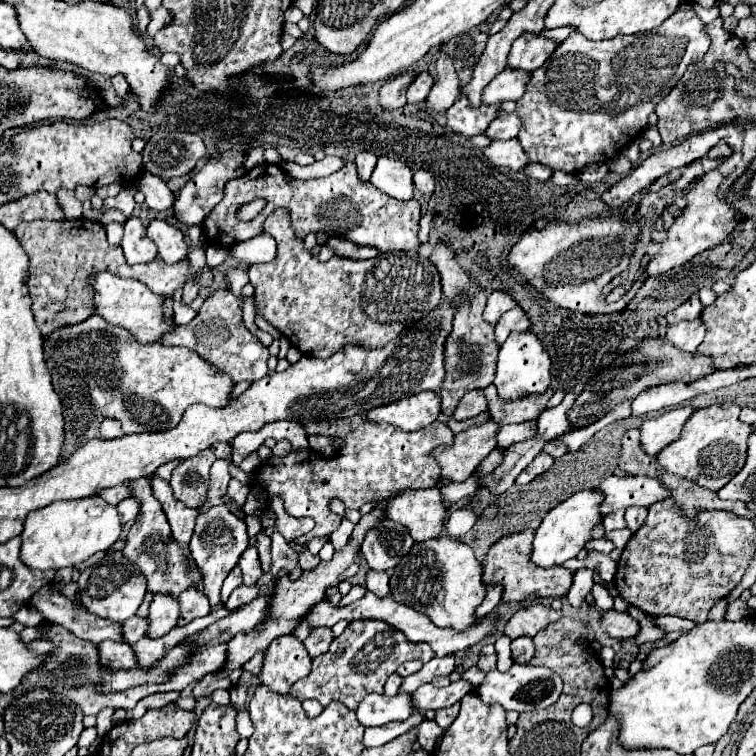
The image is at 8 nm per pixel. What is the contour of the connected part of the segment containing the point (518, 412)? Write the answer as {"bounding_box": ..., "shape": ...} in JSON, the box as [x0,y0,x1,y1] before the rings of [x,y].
{"bounding_box":[481,385,553,423],"shape":[[[493,385],[481,389],[485,399],[487,399],[487,407],[489,407],[489,415],[497,421],[497,423],[523,423],[529,419],[537,419],[541,415],[541,411],[547,407],[553,391],[547,389],[543,395],[529,395],[525,399],[517,399],[517,401],[501,401],[497,397],[497,389]]]}

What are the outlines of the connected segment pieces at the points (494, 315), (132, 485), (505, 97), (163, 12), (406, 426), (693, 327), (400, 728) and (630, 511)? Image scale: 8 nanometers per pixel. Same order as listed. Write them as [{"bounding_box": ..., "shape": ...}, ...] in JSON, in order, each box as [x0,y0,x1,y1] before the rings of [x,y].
[{"bounding_box":[483,291,517,325],"shape":[[[493,291],[489,297],[487,297],[487,307],[483,311],[483,319],[489,323],[489,325],[495,325],[499,321],[499,317],[513,309],[517,303],[507,295],[507,293],[501,293],[501,291]]]},{"bounding_box":[123,477,193,595],"shape":[[[139,477],[133,481],[125,481],[125,485],[129,485],[131,497],[135,501],[139,501],[139,515],[127,533],[123,553],[133,563],[137,563],[141,573],[147,577],[149,591],[179,595],[181,591],[185,591],[193,585],[193,577],[189,577],[189,573],[185,573],[185,569],[181,569],[181,549],[177,549],[177,545],[173,545],[171,533],[169,533],[169,523],[165,521],[161,503],[153,497],[151,477]]]},{"bounding_box":[483,69,529,105],"shape":[[[519,69],[501,71],[483,89],[483,103],[495,105],[503,101],[517,101],[525,93],[527,75],[529,75],[527,71],[519,71]]]},{"bounding_box":[147,7,173,37],"shape":[[[159,7],[159,9],[155,9],[155,11],[151,13],[151,23],[149,23],[149,27],[147,27],[147,33],[153,37],[159,29],[167,27],[171,21],[173,21],[173,15],[171,15],[165,7]]]},{"bounding_box":[365,391,441,431],"shape":[[[421,391],[417,395],[399,399],[377,409],[369,409],[365,419],[369,423],[391,423],[403,431],[417,431],[433,423],[441,413],[441,399],[433,391]]]},{"bounding_box":[667,319,705,353],"shape":[[[701,319],[695,321],[679,321],[671,327],[667,327],[667,341],[673,343],[675,347],[687,351],[687,353],[695,353],[697,347],[701,345],[705,335],[705,325],[701,323]]]},{"bounding_box":[363,713,423,747],"shape":[[[415,713],[413,717],[409,717],[409,721],[397,721],[397,723],[389,723],[389,725],[381,725],[381,727],[367,727],[363,733],[363,743],[365,743],[365,747],[385,745],[387,741],[407,733],[411,727],[415,727],[421,721],[423,721],[423,715]]]},{"bounding_box":[625,507,648,533],"shape":[[[629,507],[625,512],[627,527],[635,533],[645,522],[648,509],[645,507]]]}]

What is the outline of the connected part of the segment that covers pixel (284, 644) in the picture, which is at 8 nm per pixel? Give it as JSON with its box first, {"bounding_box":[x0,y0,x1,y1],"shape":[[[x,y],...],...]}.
{"bounding_box":[261,635,311,693],"shape":[[[293,635],[271,641],[261,667],[261,683],[277,693],[289,693],[291,685],[311,671],[311,657],[305,645]]]}

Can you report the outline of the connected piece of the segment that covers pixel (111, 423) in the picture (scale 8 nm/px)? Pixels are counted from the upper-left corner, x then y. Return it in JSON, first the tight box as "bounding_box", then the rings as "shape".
{"bounding_box":[99,419,123,439],"shape":[[[103,419],[99,431],[101,431],[103,439],[113,439],[113,437],[123,435],[123,429],[121,429],[121,425],[115,419]]]}

